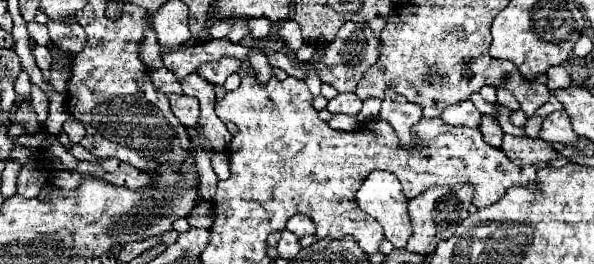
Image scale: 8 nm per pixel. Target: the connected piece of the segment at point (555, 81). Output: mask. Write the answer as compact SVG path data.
M562 65L560 67L550 67L548 73L546 73L546 77L548 77L548 87L552 91L570 87L570 75L568 75L568 71Z

